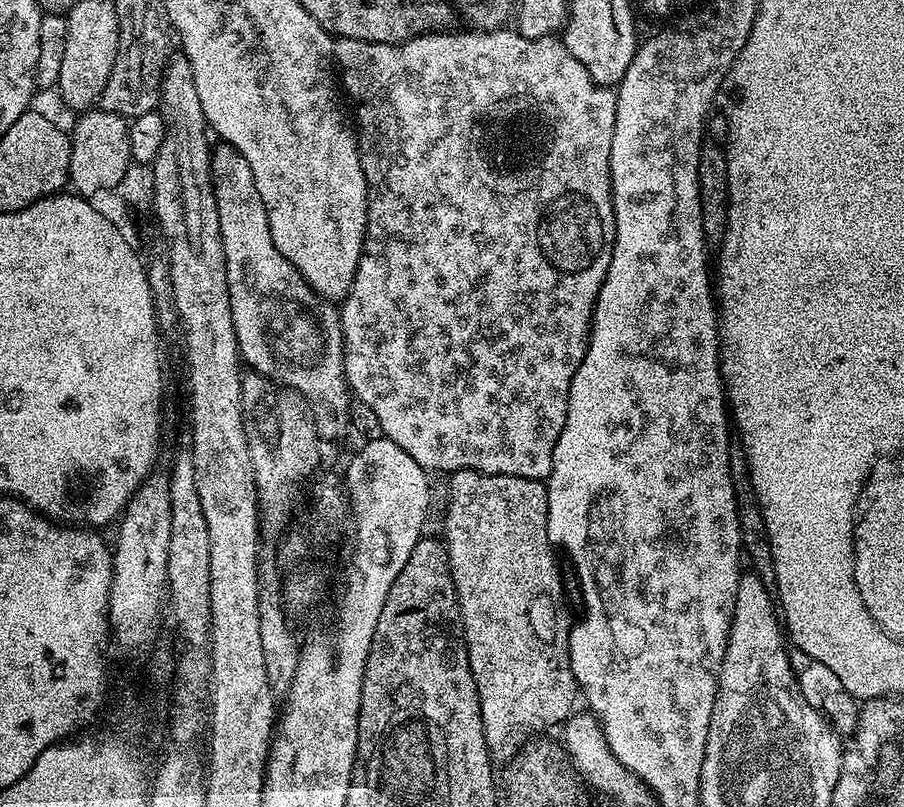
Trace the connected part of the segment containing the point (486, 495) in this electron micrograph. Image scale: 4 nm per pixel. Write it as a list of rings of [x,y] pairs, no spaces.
[[[458,470],[447,477],[448,480],[448,513],[444,516],[443,543],[448,550],[448,565],[452,570],[454,586],[460,603],[460,613],[464,623],[464,640],[468,644],[468,661],[474,678],[474,686],[478,690],[480,709],[482,710],[482,726],[488,743],[488,753],[493,761],[511,762],[516,753],[529,743],[531,732],[544,734],[547,728],[563,725],[573,715],[578,704],[578,689],[572,673],[568,639],[572,633],[573,621],[568,620],[568,608],[564,605],[564,588],[560,585],[560,576],[556,573],[556,556],[554,545],[548,540],[548,485],[543,480],[518,478],[517,476],[488,476],[485,472],[474,470]]]

